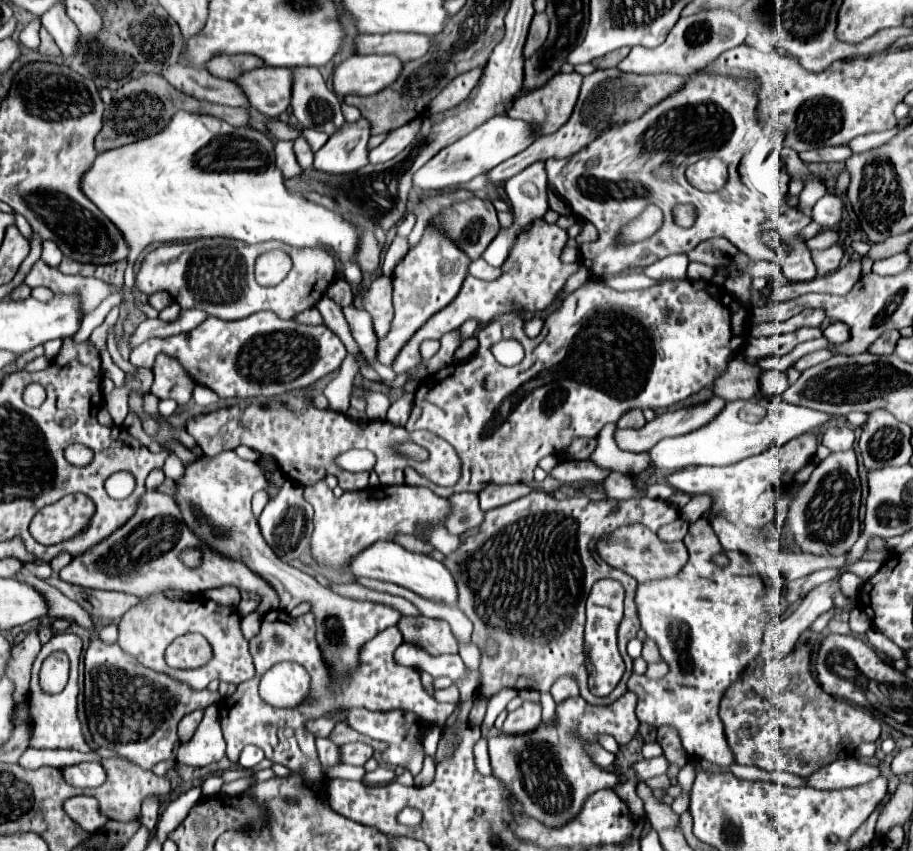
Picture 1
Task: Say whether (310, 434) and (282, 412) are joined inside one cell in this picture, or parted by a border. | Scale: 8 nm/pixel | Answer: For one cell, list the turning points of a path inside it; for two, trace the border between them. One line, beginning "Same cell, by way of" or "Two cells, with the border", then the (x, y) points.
Same cell, by way of (305, 428)

